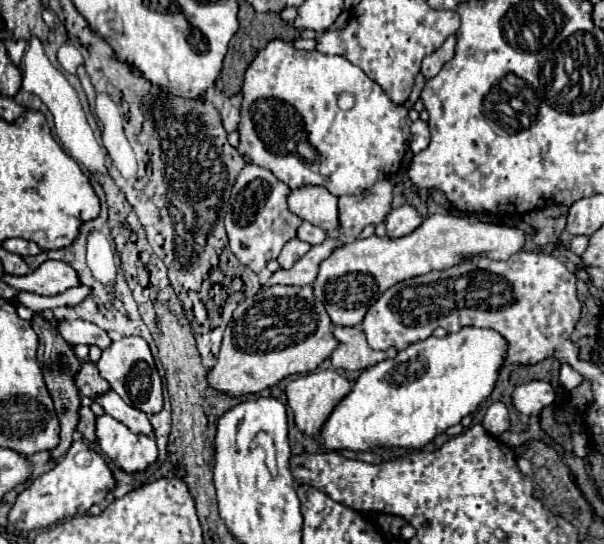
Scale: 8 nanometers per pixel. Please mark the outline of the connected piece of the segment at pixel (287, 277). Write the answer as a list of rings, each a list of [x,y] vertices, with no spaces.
[[[325,239],[319,245],[313,245],[309,249],[309,253],[305,253],[291,269],[279,269],[271,275],[271,279],[267,281],[267,287],[273,285],[311,285],[313,279],[317,277],[317,263],[321,263],[321,259],[329,257],[333,247],[339,247],[341,241],[339,239]]]

